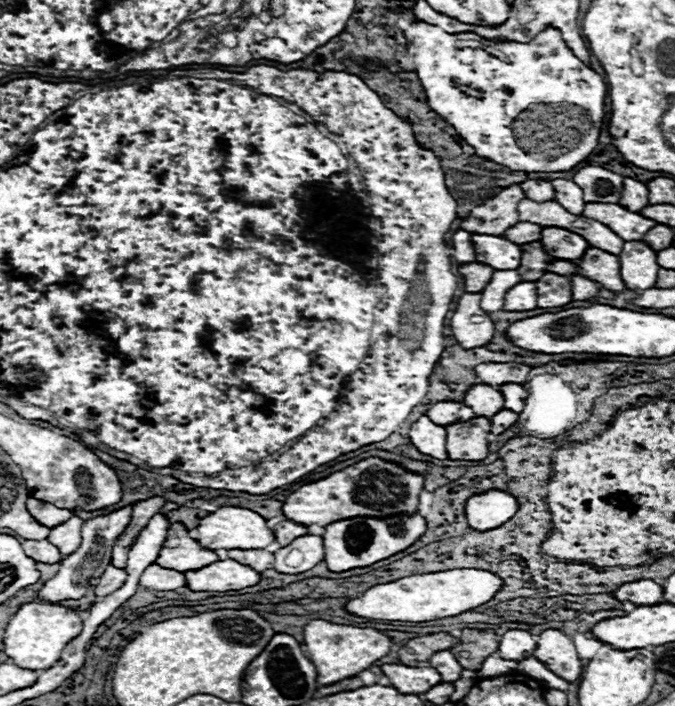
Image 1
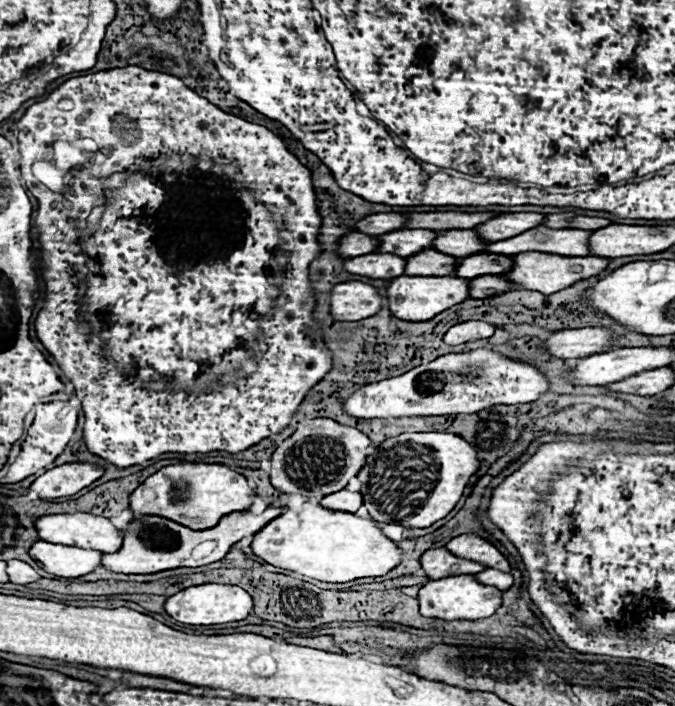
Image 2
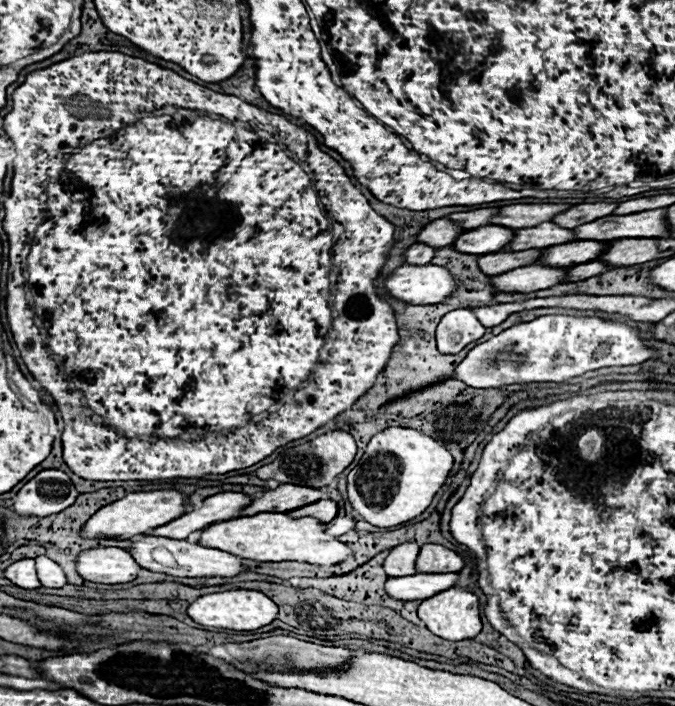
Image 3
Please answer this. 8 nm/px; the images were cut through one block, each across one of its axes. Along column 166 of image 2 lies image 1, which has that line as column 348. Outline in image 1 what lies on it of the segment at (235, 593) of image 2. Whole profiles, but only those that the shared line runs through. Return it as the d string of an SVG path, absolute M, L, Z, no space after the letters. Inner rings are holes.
M458 568L430 574L414 574L394 582L376 584L364 594L346 602L346 612L370 620L400 620L400 622L430 622L448 616L456 616L494 598L500 590L502 580L486 570Z

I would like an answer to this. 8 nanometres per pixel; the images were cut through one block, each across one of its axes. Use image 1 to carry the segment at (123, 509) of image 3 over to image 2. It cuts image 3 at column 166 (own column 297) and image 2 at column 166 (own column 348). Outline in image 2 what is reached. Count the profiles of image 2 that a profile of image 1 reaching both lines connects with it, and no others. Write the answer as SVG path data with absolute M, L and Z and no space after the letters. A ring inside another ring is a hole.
M172 464L164 466L156 474L148 476L130 496L130 508L134 516L164 516L192 530L214 528L222 516L230 512L244 512L252 506L254 488L236 470L224 464Z

